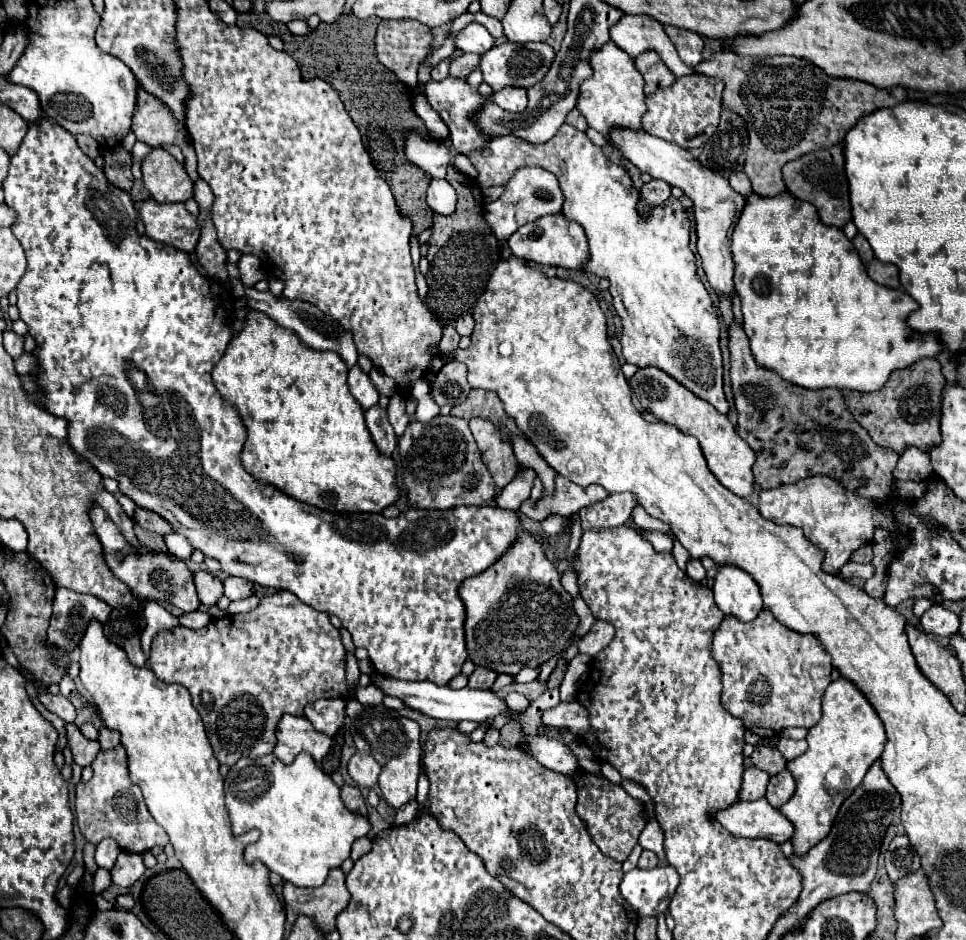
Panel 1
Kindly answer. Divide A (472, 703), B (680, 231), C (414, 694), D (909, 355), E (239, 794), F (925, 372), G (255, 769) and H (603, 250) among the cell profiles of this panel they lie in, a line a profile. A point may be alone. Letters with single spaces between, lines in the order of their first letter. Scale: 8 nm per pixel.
A C
B H
D
E G
F

